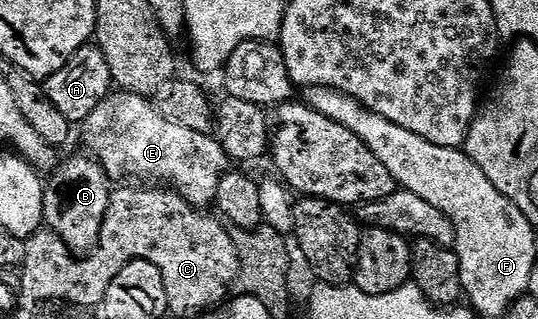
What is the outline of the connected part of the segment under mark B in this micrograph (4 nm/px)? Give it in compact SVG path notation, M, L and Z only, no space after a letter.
M81 154L74 155L63 163L61 160L49 172L50 179L48 175L42 189L44 193L42 221L49 230L57 233L60 241L71 253L85 257L98 245L100 229L104 225L104 217L110 204L112 180L93 155Z

